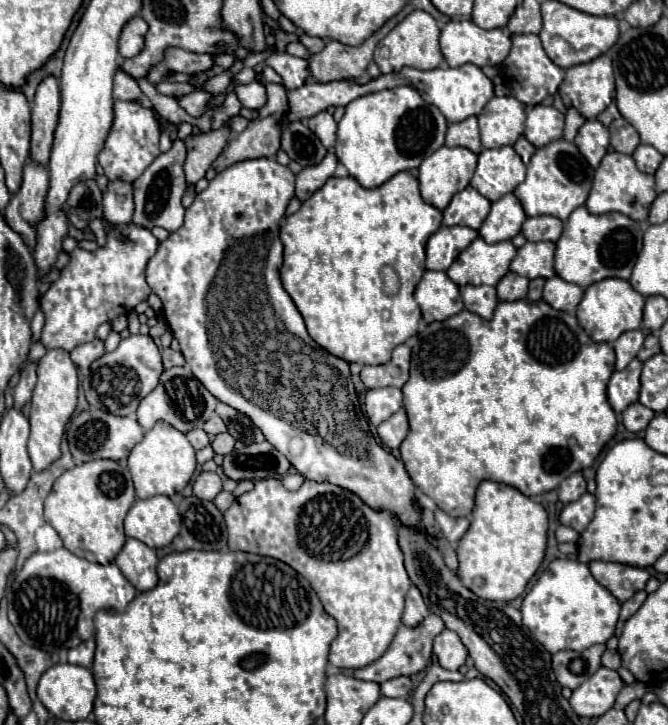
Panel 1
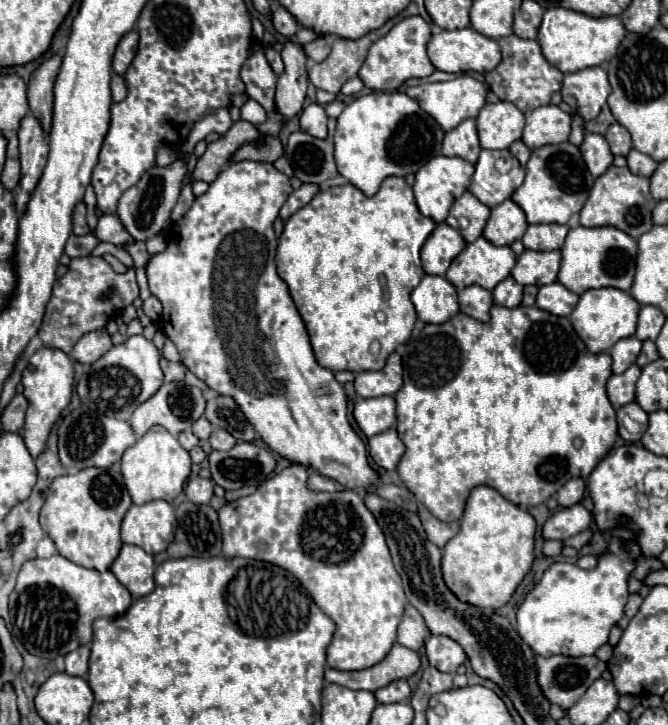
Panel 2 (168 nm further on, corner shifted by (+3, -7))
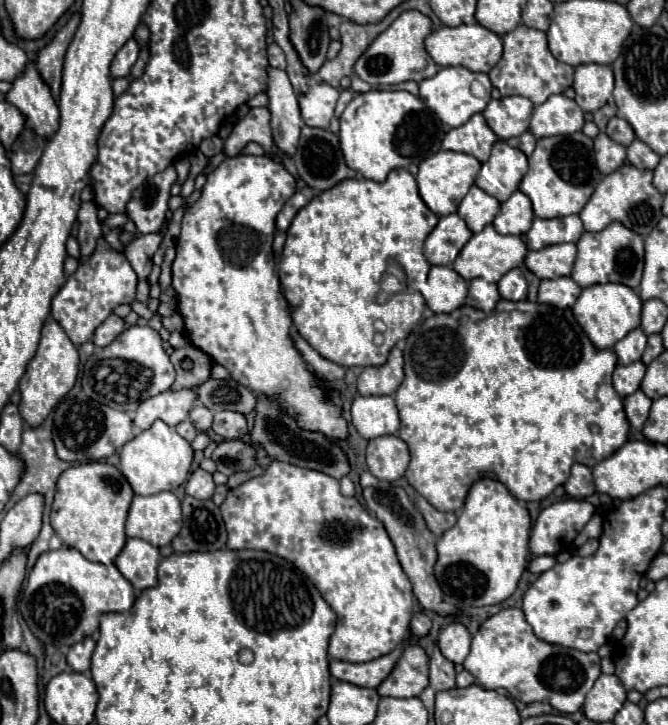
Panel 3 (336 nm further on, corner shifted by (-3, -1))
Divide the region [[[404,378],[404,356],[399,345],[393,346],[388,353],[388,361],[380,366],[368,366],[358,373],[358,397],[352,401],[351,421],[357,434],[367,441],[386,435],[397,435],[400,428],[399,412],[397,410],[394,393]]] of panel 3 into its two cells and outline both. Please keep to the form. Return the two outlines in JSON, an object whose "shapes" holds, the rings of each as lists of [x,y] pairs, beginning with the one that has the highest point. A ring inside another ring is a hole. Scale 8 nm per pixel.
{"shapes":[[[[399,345],[388,353],[388,361],[380,366],[368,366],[358,373],[357,391],[363,396],[394,396],[404,378],[404,356]]],[[[358,394],[352,403],[352,425],[361,438],[369,441],[376,437],[398,434],[400,418],[394,396]]]]}

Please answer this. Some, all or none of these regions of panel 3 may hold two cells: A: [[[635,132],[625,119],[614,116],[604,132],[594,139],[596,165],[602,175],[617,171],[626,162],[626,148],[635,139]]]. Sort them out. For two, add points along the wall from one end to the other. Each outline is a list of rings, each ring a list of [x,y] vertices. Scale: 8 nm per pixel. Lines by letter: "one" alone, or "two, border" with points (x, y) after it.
A: two, border (603, 132), (614, 140), (625, 148)

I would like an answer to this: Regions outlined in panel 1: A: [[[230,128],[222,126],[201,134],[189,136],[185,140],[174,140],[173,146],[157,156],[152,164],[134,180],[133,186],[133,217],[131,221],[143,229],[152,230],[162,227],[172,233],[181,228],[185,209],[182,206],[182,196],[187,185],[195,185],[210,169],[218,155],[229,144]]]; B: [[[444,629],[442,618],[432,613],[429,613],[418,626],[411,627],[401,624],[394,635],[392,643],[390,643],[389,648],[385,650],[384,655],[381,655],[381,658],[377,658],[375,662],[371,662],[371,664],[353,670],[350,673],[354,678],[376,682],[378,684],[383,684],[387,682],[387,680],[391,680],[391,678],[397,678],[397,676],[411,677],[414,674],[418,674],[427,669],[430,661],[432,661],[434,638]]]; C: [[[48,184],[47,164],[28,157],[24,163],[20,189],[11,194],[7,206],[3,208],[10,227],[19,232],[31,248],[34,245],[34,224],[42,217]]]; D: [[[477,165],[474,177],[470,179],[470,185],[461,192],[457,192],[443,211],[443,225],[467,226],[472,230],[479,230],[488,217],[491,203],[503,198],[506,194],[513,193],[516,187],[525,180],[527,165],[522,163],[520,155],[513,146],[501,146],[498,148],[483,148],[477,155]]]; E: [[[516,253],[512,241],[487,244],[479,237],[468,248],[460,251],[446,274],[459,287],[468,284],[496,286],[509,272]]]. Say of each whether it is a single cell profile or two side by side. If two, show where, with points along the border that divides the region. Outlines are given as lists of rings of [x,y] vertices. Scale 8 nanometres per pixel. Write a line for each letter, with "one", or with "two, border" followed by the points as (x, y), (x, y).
A: two, border (185, 140), (186, 156), (182, 166), (187, 184)
B: one
C: one
D: two, border (469, 185), (477, 189), (491, 202)
E: one

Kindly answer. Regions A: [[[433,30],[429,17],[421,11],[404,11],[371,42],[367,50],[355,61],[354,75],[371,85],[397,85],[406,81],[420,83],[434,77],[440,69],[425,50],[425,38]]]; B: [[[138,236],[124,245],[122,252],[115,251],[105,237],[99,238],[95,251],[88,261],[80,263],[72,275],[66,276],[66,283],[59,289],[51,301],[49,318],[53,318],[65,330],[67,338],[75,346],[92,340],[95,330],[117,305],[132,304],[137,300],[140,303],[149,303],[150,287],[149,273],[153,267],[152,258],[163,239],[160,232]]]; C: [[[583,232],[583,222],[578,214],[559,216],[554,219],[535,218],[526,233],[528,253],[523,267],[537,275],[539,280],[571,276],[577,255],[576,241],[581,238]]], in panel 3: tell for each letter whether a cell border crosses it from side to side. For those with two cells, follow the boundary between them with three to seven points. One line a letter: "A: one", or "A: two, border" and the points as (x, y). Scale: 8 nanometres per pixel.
A: one
B: two, border (122, 251), (136, 275), (136, 299)
C: two, border (575, 243), (572, 241), (559, 242), (543, 246), (537, 250), (528, 250)

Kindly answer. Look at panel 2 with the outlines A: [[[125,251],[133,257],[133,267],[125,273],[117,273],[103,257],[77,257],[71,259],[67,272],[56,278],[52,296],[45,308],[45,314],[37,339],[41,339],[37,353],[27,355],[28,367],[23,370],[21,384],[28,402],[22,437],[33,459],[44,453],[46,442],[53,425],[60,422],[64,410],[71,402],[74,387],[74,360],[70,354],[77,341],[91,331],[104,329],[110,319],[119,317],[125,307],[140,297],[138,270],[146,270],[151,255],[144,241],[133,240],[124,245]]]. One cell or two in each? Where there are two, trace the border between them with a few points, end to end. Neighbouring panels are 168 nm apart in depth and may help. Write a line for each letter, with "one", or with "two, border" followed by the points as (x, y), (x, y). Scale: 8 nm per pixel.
A: two, border (39, 346), (58, 348), (69, 354)

